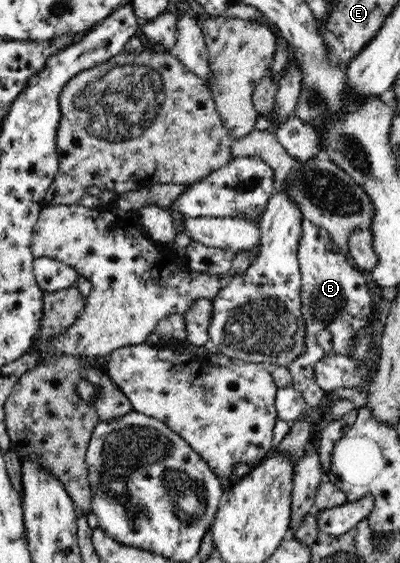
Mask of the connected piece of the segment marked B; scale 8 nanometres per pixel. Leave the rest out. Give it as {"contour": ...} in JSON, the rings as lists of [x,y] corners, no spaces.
{"contour":[[[303,219],[299,238],[297,256],[302,281],[300,313],[305,326],[304,351],[286,366],[292,376],[290,384],[303,395],[307,405],[314,408],[325,394],[313,378],[315,363],[324,357],[327,350],[349,355],[353,346],[351,339],[356,330],[367,322],[373,299],[369,279],[348,260],[345,253],[333,246],[333,239],[324,228]]]}

